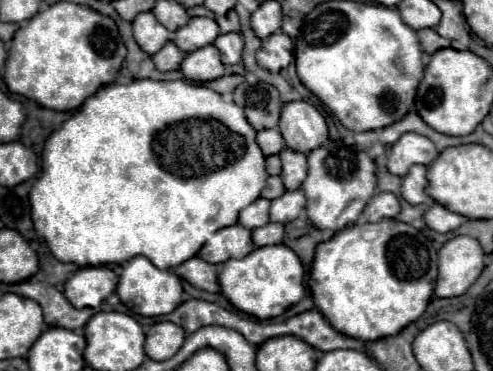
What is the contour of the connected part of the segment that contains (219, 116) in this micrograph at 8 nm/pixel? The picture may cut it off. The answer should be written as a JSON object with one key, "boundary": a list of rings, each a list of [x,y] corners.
{"boundary":[[[135,79],[127,85],[105,85],[95,95],[91,95],[83,107],[67,119],[59,131],[51,133],[45,141],[41,155],[41,177],[35,181],[29,203],[31,203],[31,219],[35,231],[41,239],[45,239],[51,253],[63,263],[75,263],[79,267],[87,265],[107,265],[107,263],[123,263],[131,257],[143,255],[159,269],[171,269],[181,265],[183,261],[195,257],[207,237],[211,233],[235,225],[239,211],[251,201],[255,201],[267,181],[265,171],[265,155],[261,153],[255,141],[255,129],[245,119],[243,109],[239,109],[233,101],[225,101],[217,91],[205,85],[191,85],[185,81],[153,81],[153,79]]]}

